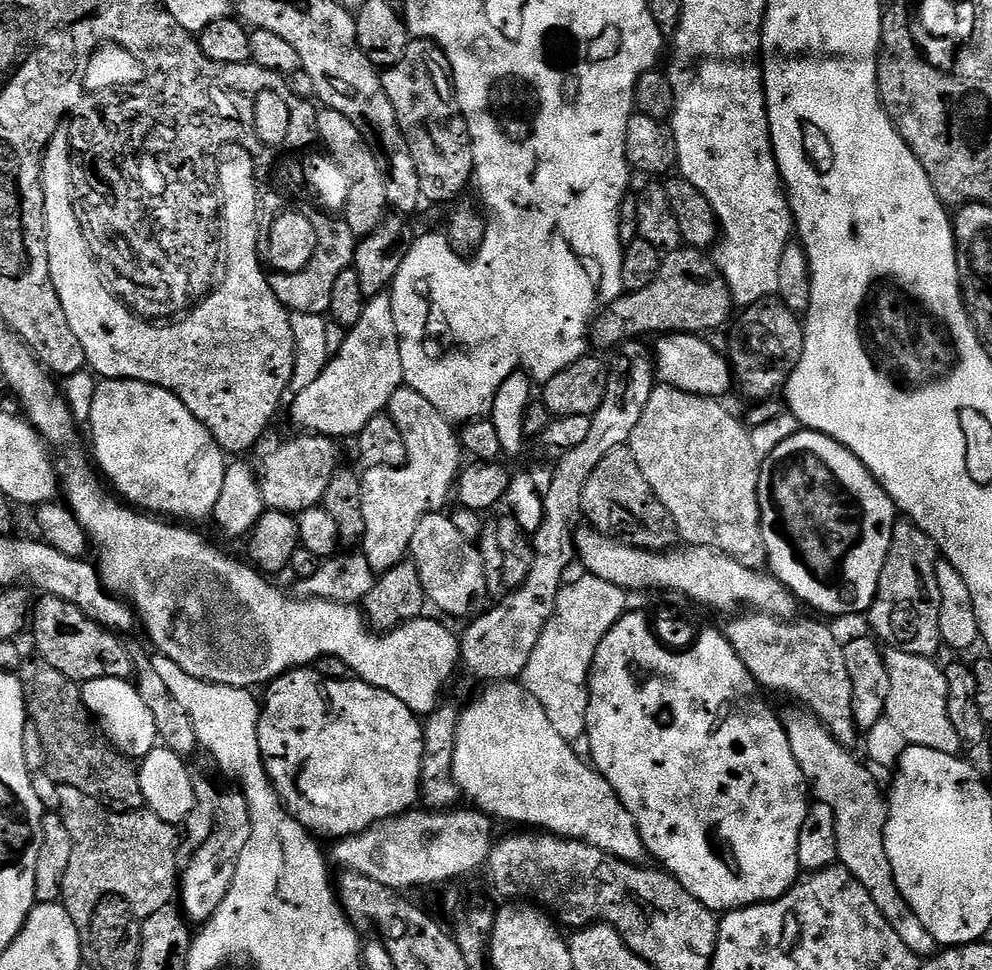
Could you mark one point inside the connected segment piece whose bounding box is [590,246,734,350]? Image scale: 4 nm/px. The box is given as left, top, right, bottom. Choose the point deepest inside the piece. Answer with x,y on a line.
689,295

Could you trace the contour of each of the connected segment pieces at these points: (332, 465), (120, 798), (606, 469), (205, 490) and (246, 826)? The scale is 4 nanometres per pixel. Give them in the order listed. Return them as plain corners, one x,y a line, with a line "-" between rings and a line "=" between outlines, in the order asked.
315,434
296,435
300,436
292,436
289,440
269,439
259,449
260,493
264,499
265,509
273,512
299,514
308,508
323,505
327,487
330,486
331,479
342,464
340,448
336,445
339,443
333,437
=
39,658
25,659
18,673
22,682
28,719
37,727
45,751
44,772
56,785
74,786
94,798
109,812
134,812
145,807
140,773
129,757
123,756
108,741
86,710
81,685
66,678
50,662
=
627,446
606,454
606,458
598,462
594,474
590,474
586,490
582,490
582,516
602,535
613,536
648,552
666,552
675,549
678,544
674,518
670,518
650,482
646,482
646,474
638,470
638,462
=
101,379
93,390
86,428
92,431
92,448
100,463
99,471
108,475
107,483
112,483
129,500
125,500
129,505
180,522
204,520
207,516
209,519
215,513
218,494
222,494
226,453
218,446
210,430
199,424
194,414
190,414
190,410
186,410
184,403
170,394
170,390
137,380
=
221,791
216,797
214,812
214,830
202,847
191,853
188,865
183,865
178,876
178,904
185,917
193,925
200,926
222,906
222,898
230,890
234,882
234,870
238,870
238,858
242,858
242,850
246,850
246,842
250,842
252,823
250,822
250,806
244,793

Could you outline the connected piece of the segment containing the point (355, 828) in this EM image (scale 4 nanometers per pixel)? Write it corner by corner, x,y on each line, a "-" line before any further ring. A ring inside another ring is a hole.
311,667
294,668
285,676
267,685
268,701
262,704
260,721
258,722
258,746
264,759
264,769
271,778
272,784
288,813
309,832
317,837
329,836
329,841
335,842
343,836
353,836
364,832
370,826
381,824
383,820
389,820
402,813
415,809
420,800
420,771
422,770
422,746
424,745
424,726
421,717
411,712
407,706
394,694
390,694
381,688
375,688
359,678
345,678
343,680
321,679
319,673

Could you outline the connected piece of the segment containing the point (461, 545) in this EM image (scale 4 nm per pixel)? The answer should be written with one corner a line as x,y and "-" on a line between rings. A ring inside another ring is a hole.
439,511
423,516
411,538
409,557
418,570
427,601
446,614
466,615
475,598
487,593
484,559
481,558
480,549
455,529
447,513

